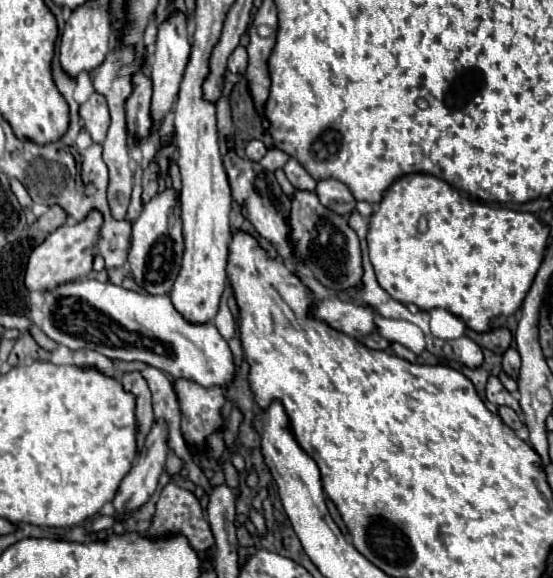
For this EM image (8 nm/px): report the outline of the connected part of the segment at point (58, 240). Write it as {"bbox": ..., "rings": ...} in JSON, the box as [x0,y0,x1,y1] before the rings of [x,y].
{"bbox":[25,211,103,291],"rings":[[[91,211],[83,221],[75,225],[61,225],[57,231],[53,231],[39,247],[33,249],[27,273],[25,273],[25,285],[29,291],[45,291],[47,287],[55,287],[55,283],[67,283],[71,279],[83,279],[93,269],[93,259],[97,253],[97,243],[101,237],[103,227],[103,215],[99,211]]]}

